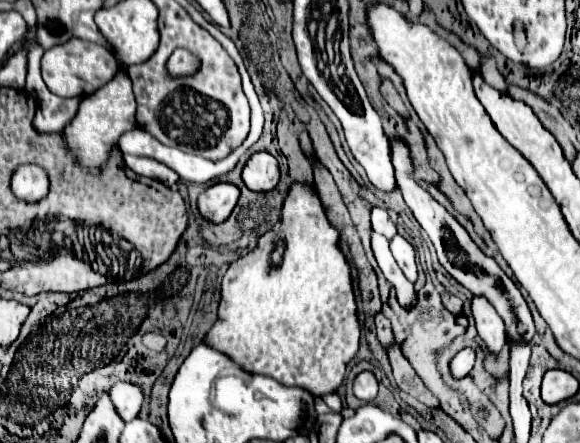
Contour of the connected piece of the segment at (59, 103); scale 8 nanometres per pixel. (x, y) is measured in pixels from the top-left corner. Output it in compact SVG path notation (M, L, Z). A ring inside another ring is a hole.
M32 27L26 35L26 45L28 45L26 91L36 99L34 129L38 133L60 133L72 121L80 99L54 97L54 93L50 93L46 89L46 85L40 77L40 59L42 59L44 49L34 43L34 31L36 31L36 27Z

